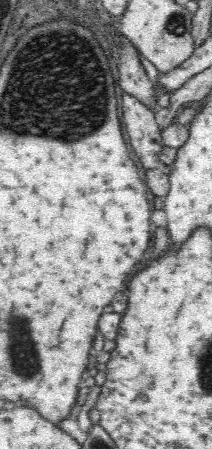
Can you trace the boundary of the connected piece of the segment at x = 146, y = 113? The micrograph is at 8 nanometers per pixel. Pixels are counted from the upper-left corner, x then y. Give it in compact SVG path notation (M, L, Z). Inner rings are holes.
M128 92L121 96L121 118L127 129L131 147L145 171L162 168L160 155L164 148L154 111Z

